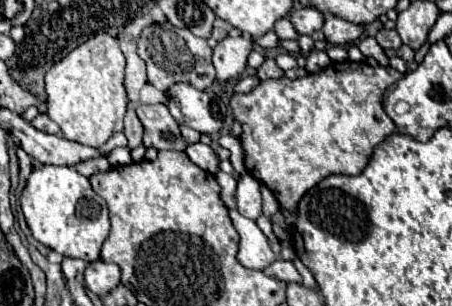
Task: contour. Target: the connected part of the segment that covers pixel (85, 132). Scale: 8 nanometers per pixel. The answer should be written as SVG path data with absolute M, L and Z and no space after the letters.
M96 34L82 46L74 48L66 58L54 64L46 74L46 94L48 94L48 116L62 128L66 140L74 140L86 146L100 148L112 134L122 132L122 118L128 108L128 94L124 86L126 60L118 48L118 40L110 34Z

